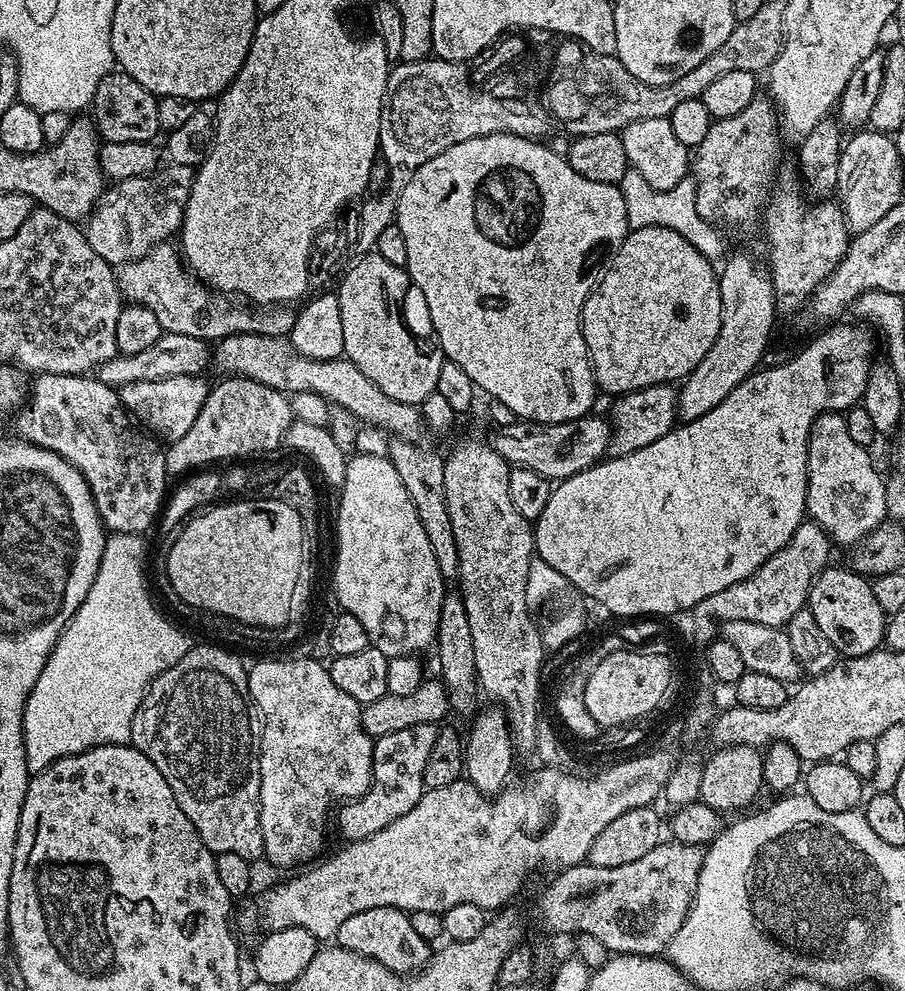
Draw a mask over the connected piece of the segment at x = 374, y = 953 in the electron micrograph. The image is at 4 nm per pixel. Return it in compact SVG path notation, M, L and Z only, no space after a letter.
M374 906L374 910L361 910L353 914L342 922L342 926L338 926L334 940L339 947L374 958L374 962L382 962L382 966L405 974L420 971L430 959L429 941L423 940L414 931L411 915L394 906Z

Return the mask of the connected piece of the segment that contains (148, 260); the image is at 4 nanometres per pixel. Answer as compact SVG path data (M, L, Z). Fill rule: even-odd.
M172 242L156 244L142 258L119 265L116 285L125 301L146 306L146 310L158 318L164 332L192 335L207 342L219 342L225 336L239 332L287 337L296 320L296 316L284 306L276 306L271 310L231 308L223 295L201 284L189 273L177 245Z

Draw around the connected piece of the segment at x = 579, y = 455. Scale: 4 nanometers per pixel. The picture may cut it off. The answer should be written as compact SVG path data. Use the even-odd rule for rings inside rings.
M589 414L570 422L543 424L533 420L516 419L513 424L499 429L494 447L509 465L534 470L547 480L559 482L601 463L608 451L612 425L597 414Z

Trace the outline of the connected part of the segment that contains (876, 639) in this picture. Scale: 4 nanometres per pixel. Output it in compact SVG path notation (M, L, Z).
M829 566L812 583L807 605L810 614L818 621L818 627L826 639L833 644L841 657L865 656L877 651L884 644L886 615L882 606L874 598L871 583L851 567Z

